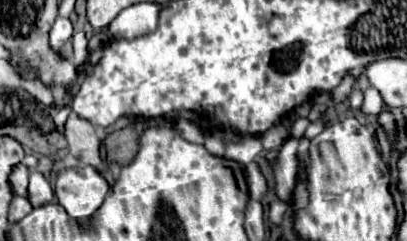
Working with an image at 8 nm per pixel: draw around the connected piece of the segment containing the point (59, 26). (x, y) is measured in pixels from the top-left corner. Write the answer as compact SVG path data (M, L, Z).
M55 19L53 23L53 29L49 33L49 45L51 49L61 49L63 43L73 35L73 25L69 19Z

